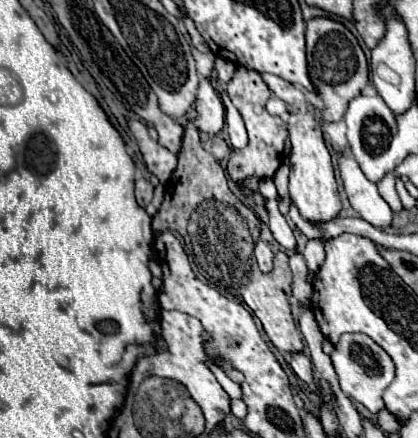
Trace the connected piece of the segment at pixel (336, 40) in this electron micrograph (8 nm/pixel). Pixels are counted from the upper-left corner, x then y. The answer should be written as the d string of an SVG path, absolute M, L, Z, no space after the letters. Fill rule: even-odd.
M313 18L307 22L305 30L307 40L307 72L315 84L317 96L323 100L323 120L339 122L347 110L347 104L361 94L369 82L369 68L361 46L355 36L341 24L331 18Z

